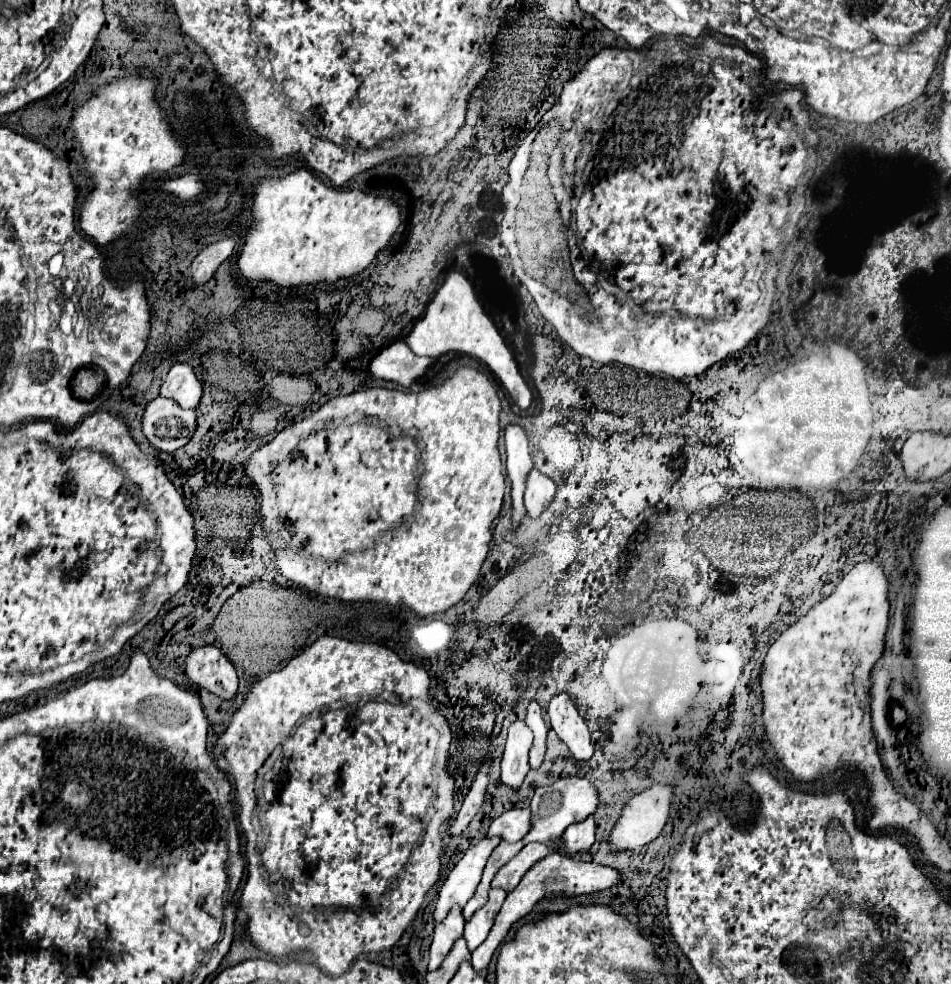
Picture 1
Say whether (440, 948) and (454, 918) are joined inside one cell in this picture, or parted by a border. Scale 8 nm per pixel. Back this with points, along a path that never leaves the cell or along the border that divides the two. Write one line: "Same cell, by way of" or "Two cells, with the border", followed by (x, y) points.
Same cell, by way of (444, 933)

